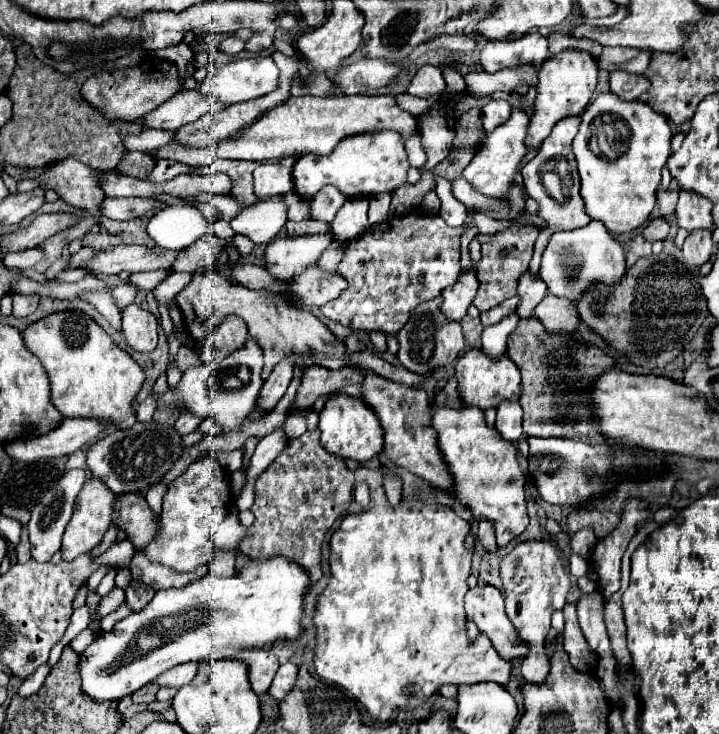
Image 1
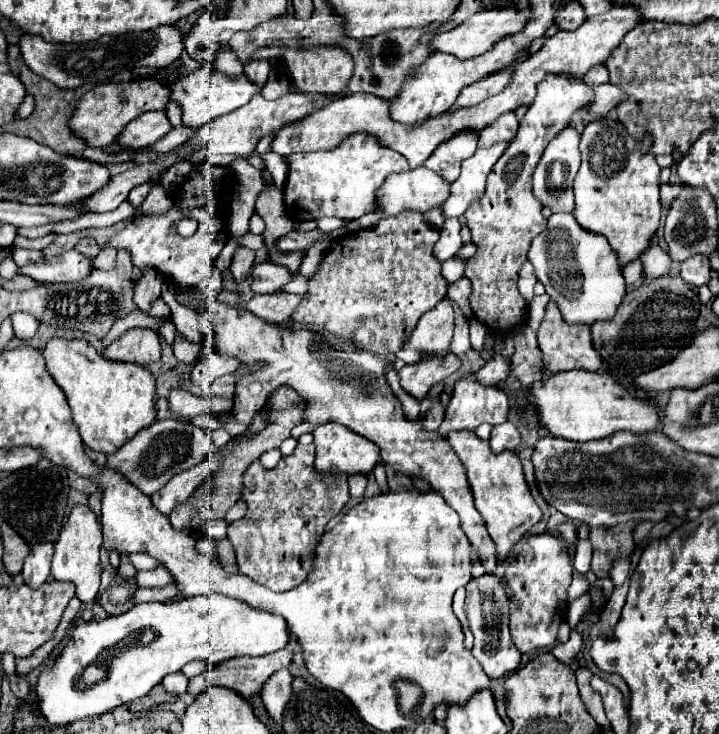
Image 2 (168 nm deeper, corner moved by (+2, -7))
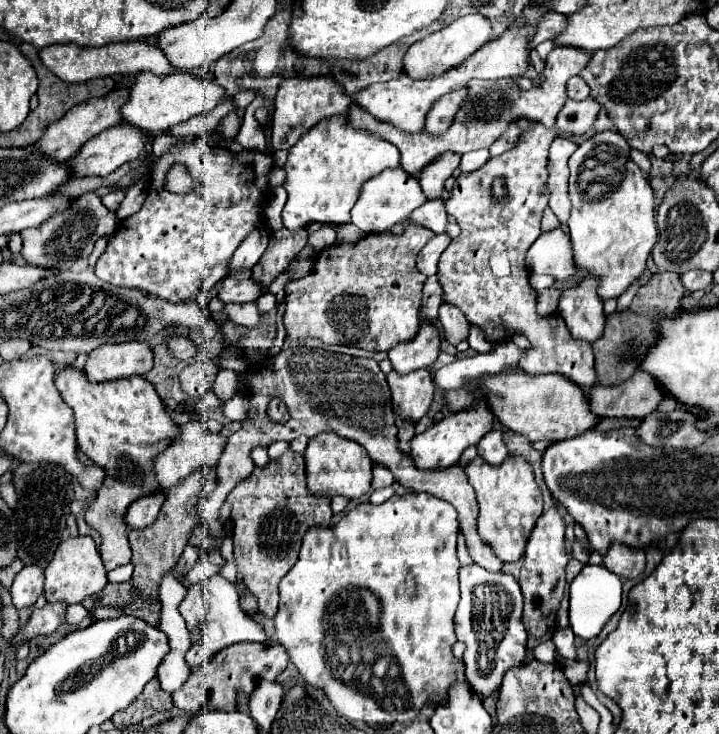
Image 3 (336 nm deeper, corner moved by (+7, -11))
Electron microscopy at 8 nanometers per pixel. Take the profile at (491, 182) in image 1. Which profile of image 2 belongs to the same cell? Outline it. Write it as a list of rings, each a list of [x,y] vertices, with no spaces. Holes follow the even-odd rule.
[[[496,143],[488,149],[476,149],[476,153],[462,161],[462,173],[460,177],[450,185],[450,197],[446,203],[442,203],[442,215],[448,217],[460,217],[470,203],[482,197],[486,187],[486,177],[492,171],[492,165],[500,159],[500,155],[506,151],[508,143]]]

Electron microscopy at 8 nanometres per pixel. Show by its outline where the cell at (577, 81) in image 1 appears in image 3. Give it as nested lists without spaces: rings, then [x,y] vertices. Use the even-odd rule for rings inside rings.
[[[529,121],[529,129],[521,133],[517,145],[505,155],[491,157],[481,169],[469,175],[459,175],[451,197],[447,199],[447,211],[453,215],[461,227],[459,237],[451,241],[447,251],[439,261],[439,283],[445,291],[445,301],[457,305],[471,325],[477,325],[489,343],[501,343],[511,339],[515,333],[525,335],[533,349],[519,361],[520,367],[529,374],[561,373],[575,379],[581,387],[591,387],[595,383],[593,351],[585,341],[575,341],[569,337],[569,329],[559,313],[547,317],[537,317],[535,313],[535,289],[529,285],[529,273],[525,267],[525,253],[529,245],[541,233],[541,215],[547,207],[545,195],[545,175],[547,175],[547,151],[553,143],[557,131],[545,127],[539,121]]]

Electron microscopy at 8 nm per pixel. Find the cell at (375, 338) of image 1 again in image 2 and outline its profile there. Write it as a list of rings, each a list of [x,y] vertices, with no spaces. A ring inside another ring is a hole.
[[[444,299],[442,303],[438,303],[438,307],[434,307],[434,311],[422,315],[418,327],[406,341],[406,347],[402,347],[396,357],[404,363],[416,363],[426,357],[444,357],[450,351],[452,331],[454,309],[452,301]]]

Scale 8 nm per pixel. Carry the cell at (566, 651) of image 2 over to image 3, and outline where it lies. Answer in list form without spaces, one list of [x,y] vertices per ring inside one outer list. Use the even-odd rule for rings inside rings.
[[[543,641],[535,651],[533,651],[535,659],[537,661],[543,661],[543,663],[555,663],[555,645],[553,641]]]

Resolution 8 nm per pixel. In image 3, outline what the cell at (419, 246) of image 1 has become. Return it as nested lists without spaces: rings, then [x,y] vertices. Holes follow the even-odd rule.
[[[405,223],[403,233],[379,233],[365,235],[355,245],[333,245],[317,253],[313,271],[301,279],[287,283],[287,311],[283,315],[283,323],[289,339],[315,337],[323,343],[333,345],[353,345],[367,351],[389,351],[397,343],[405,343],[417,335],[421,325],[421,301],[423,301],[423,285],[427,277],[417,269],[415,259],[417,253],[435,237],[435,233],[419,223]]]

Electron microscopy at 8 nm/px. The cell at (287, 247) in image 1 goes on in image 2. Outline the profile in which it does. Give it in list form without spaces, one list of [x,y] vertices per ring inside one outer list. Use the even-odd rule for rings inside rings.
[[[264,261],[264,263],[258,263],[254,267],[250,289],[254,293],[258,293],[258,295],[262,295],[262,293],[276,293],[290,279],[292,279],[292,275],[290,275],[290,271],[286,267],[274,265],[272,261]]]

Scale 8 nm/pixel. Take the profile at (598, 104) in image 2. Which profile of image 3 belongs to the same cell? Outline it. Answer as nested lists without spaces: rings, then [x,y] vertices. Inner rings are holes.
[[[587,97],[583,101],[569,99],[557,115],[555,129],[559,133],[567,133],[567,135],[585,135],[593,129],[599,109],[601,109],[601,105],[593,97]]]

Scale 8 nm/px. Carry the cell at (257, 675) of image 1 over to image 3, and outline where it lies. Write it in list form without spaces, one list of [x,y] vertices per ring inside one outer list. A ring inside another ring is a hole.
[[[237,643],[233,647],[227,647],[225,651],[219,651],[213,659],[209,659],[205,665],[195,667],[185,681],[185,685],[173,693],[173,703],[187,715],[193,715],[199,707],[209,709],[221,709],[221,711],[235,711],[237,707],[237,693],[251,695],[255,685],[261,679],[275,681],[277,675],[287,667],[287,649],[277,645],[259,645],[259,643]]]

